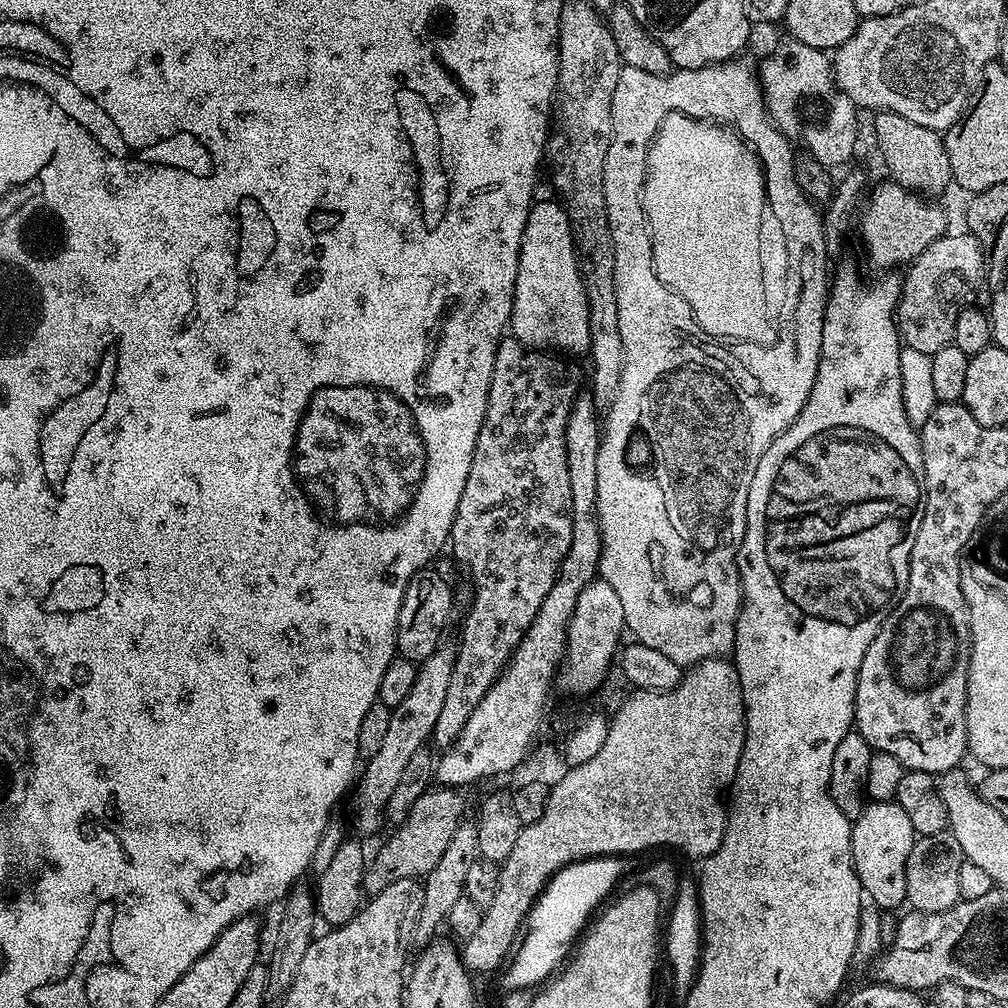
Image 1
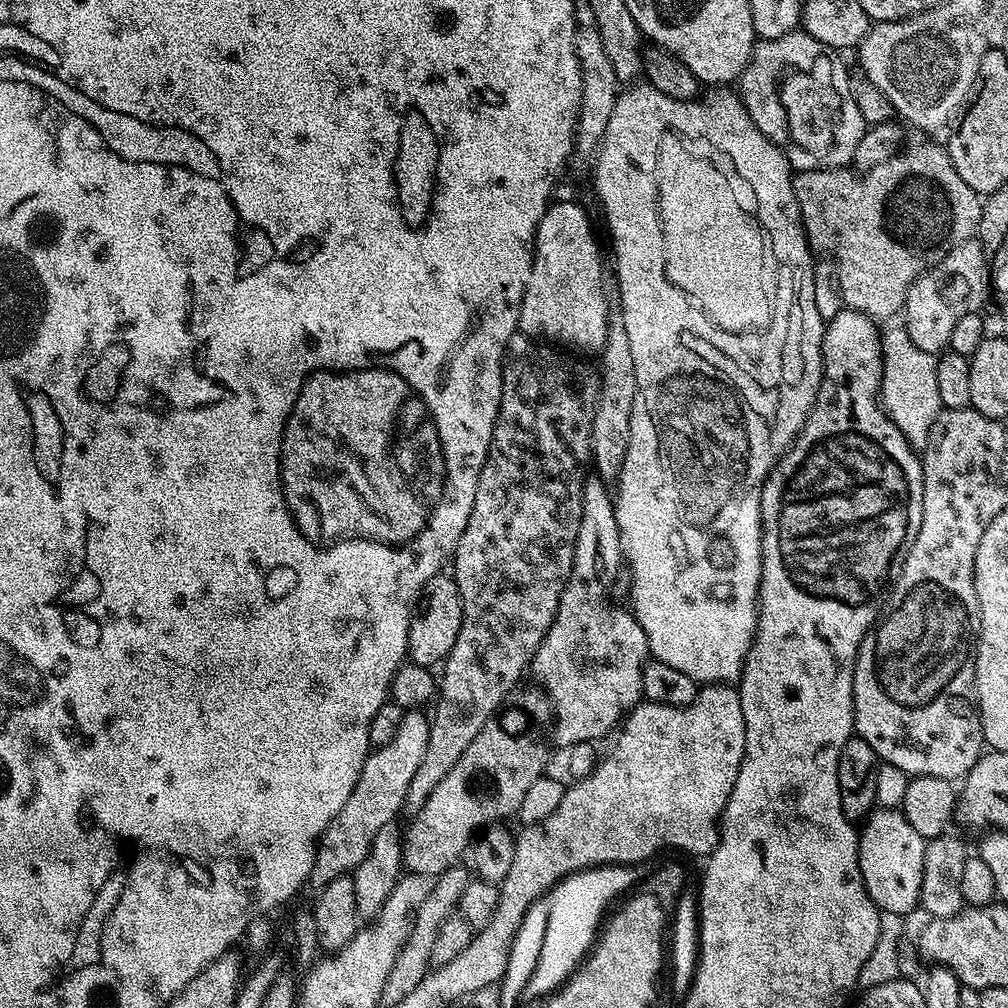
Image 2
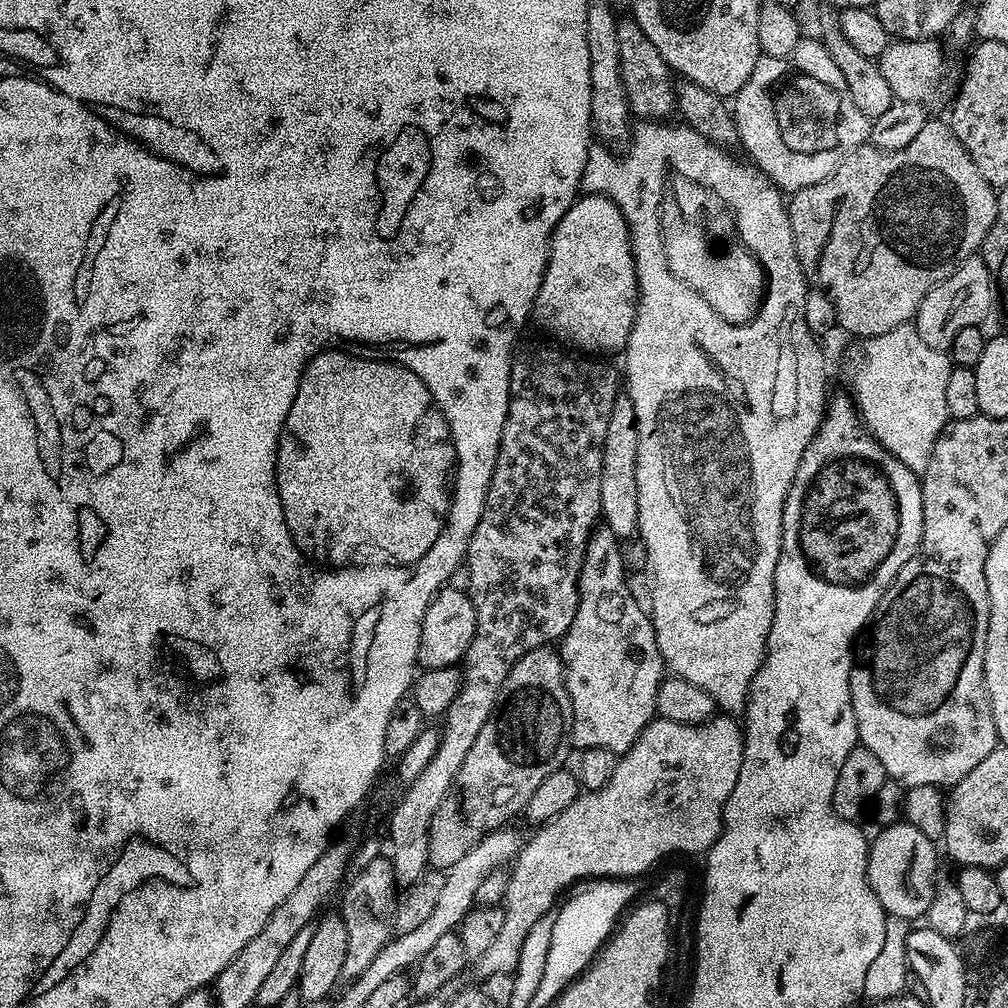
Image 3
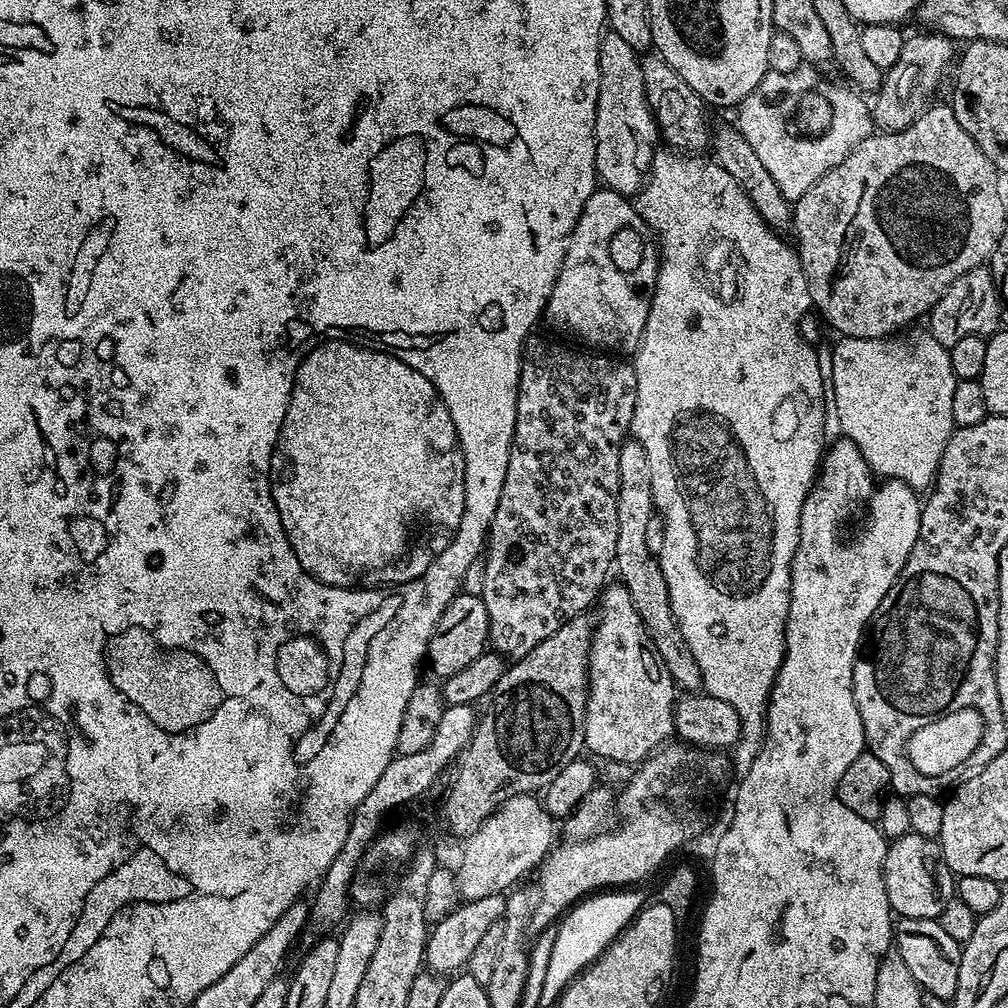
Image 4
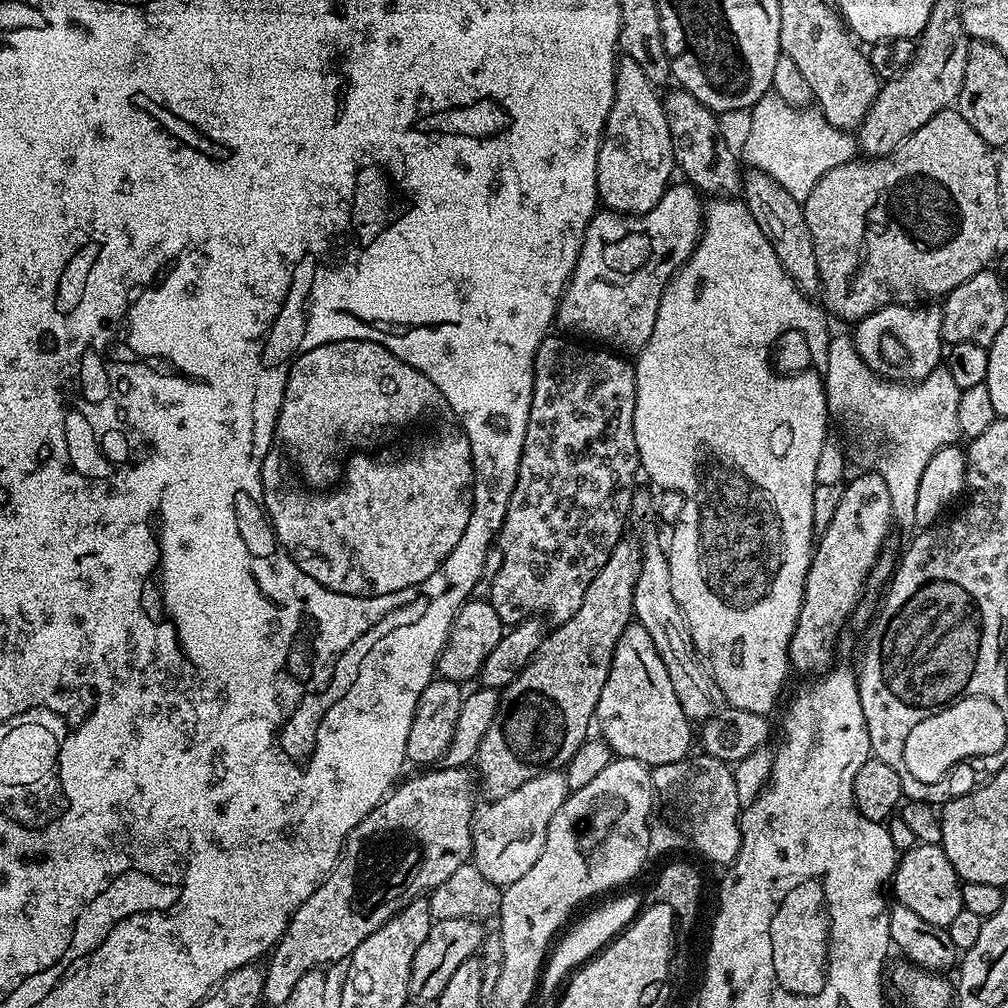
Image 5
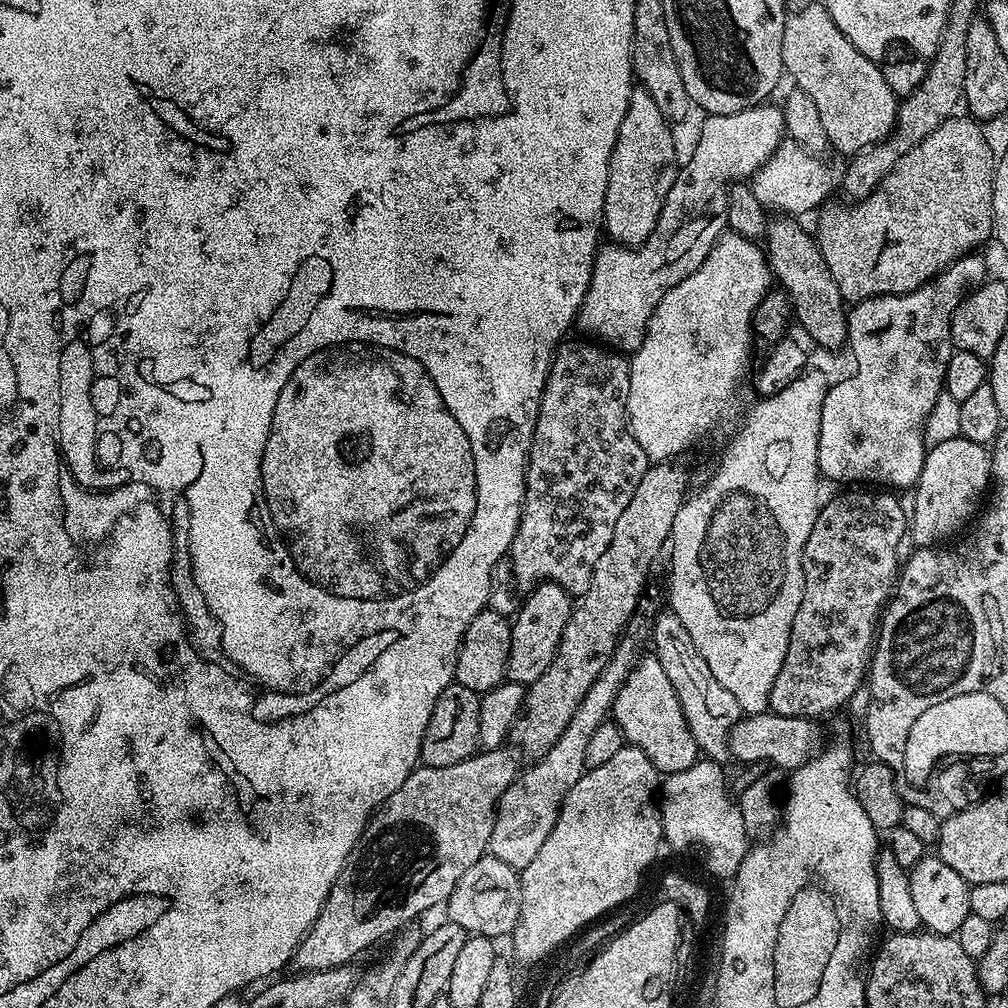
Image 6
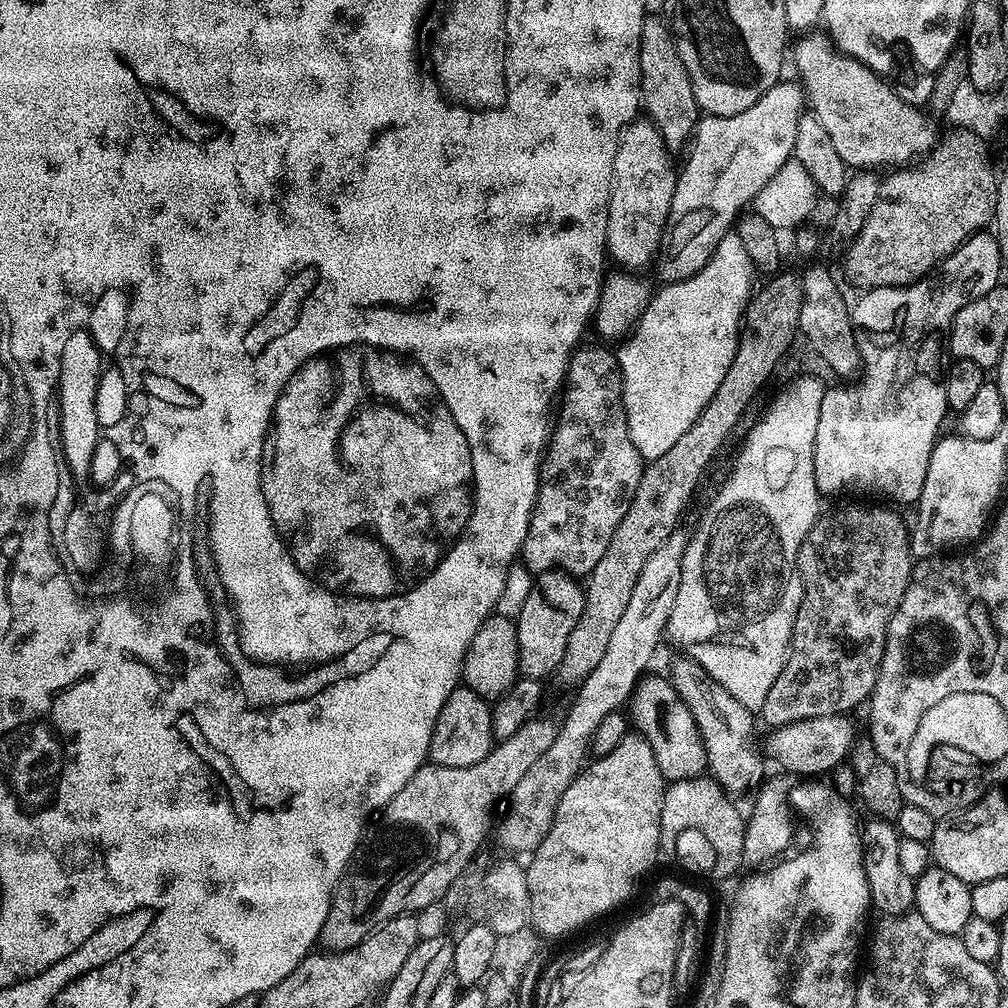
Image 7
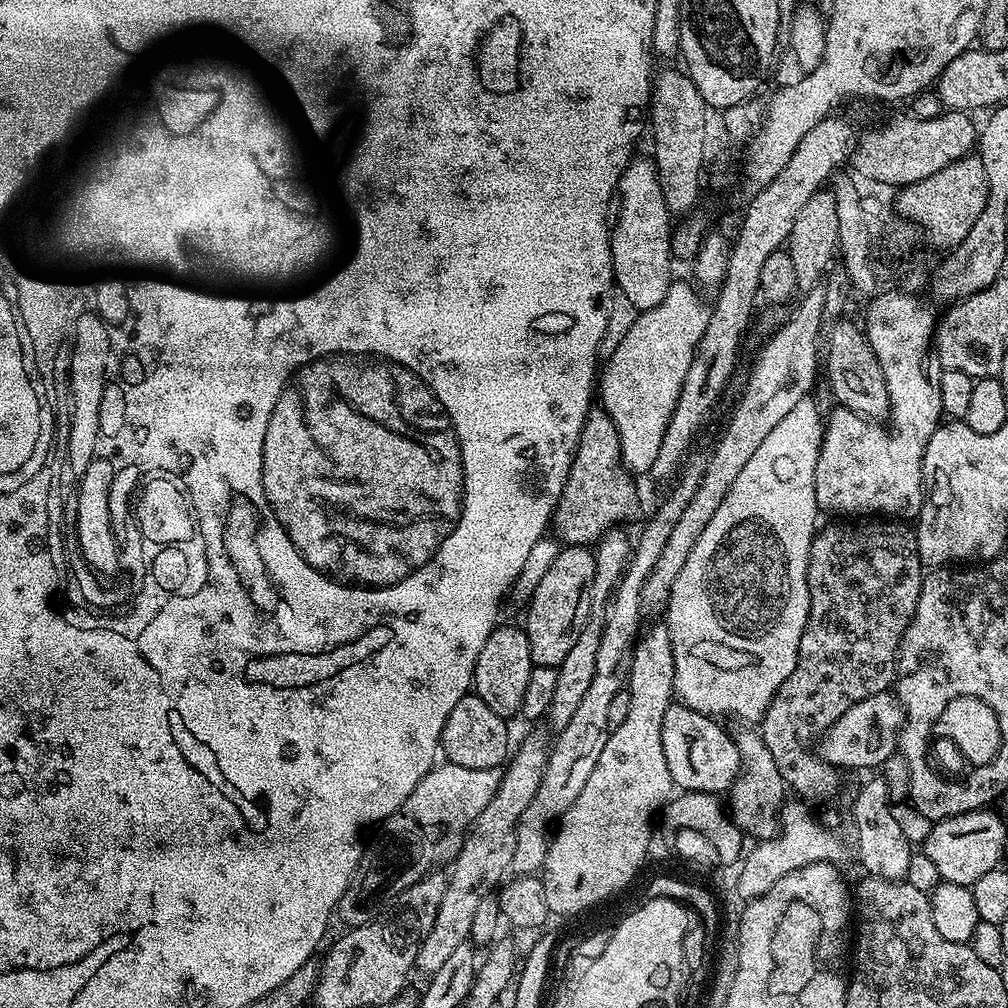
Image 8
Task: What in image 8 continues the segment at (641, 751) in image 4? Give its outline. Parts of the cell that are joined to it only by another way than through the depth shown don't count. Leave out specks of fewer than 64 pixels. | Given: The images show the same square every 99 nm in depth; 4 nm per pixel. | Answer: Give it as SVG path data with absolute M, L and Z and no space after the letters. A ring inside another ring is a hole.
M673 702L666 710L662 718L662 754L666 754L666 770L670 770L677 789L713 794L724 794L731 789L740 774L740 755L735 739L720 724L723 723L679 702Z

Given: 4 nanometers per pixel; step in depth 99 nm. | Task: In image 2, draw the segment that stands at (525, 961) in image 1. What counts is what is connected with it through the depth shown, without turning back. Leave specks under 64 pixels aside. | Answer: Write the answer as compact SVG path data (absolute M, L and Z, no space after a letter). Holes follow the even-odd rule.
M648 860L631 865L597 865L557 881L549 893L553 902L538 964L524 988L523 997L525 999L542 998L561 987L572 972L580 966L591 949L608 904L616 895L624 891L627 893L632 890L630 888L633 885L635 887L642 883L654 870L655 865Z

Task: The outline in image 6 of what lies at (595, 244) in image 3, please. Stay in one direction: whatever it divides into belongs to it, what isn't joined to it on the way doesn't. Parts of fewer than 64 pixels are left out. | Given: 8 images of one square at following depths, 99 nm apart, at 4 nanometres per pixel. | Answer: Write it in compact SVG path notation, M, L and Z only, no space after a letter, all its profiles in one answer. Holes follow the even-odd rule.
M772 102L756 104L734 114L705 115L703 119L700 137L688 161L679 165L648 240L638 250L622 250L618 243L605 243L592 263L592 277L580 307L578 328L585 332L581 332L585 337L609 349L619 350L624 344L633 350L642 346L658 302L702 266L706 254L710 254L717 238L725 231L729 185L751 178L771 156L777 155L776 147L786 136L784 113Z

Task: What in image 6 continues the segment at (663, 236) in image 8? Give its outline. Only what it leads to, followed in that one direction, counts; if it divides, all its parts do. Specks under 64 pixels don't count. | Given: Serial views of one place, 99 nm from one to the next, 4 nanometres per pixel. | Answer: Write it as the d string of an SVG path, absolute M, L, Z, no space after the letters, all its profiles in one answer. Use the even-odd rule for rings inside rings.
M641 87L632 91L626 117L619 126L611 152L604 203L603 225L615 243L630 248L639 247L648 240L660 217L666 194L673 185L678 171L676 146L665 119L654 98Z

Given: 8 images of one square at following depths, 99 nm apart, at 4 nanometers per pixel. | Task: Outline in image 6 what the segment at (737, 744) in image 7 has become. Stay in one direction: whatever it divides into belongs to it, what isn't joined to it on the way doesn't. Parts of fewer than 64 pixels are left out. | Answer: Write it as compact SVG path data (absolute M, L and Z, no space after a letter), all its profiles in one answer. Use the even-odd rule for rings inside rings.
M664 610L657 614L656 621L652 624L652 644L656 647L653 648L654 655L658 658L658 662L662 662L662 670L666 670L666 678L670 678L670 686L674 686L674 694L678 694L682 714L686 714L686 726L690 726L690 734L694 734L697 749L709 760L719 762L728 760L730 756L728 735L742 715L734 694L730 694L730 690L726 690L722 686L722 682L718 682L718 678L714 678L714 674L710 674L710 666L706 666L702 654L698 654L690 634L686 630L686 626L682 626L682 618L678 618L678 614L674 614L671 610Z

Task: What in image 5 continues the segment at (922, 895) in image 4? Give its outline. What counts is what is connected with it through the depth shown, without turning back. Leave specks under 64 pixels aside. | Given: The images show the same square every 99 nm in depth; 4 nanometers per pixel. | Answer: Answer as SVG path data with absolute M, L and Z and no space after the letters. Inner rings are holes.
M915 844L908 852L903 853L896 861L896 870L890 881L890 888L896 891L895 899L910 906L914 914L926 918L939 928L947 928L962 911L962 890L960 875L950 866L944 849L938 844Z

